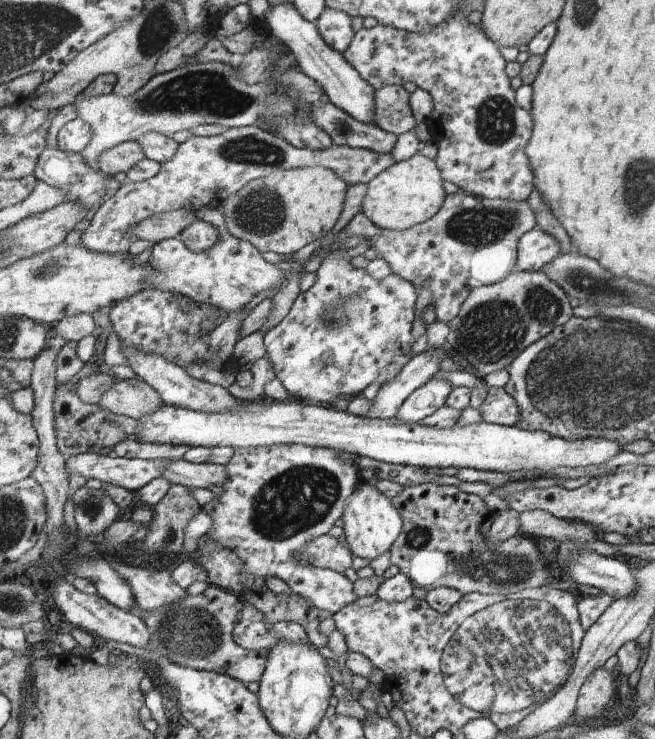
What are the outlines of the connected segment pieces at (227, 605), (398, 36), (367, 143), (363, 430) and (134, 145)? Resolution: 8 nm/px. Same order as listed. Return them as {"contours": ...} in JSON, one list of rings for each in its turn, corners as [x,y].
{"contours":[[[[208,584],[201,595],[187,596],[153,612],[145,612],[137,602],[129,608],[149,627],[151,648],[169,657],[171,662],[185,668],[228,674],[245,684],[251,684],[262,679],[270,650],[247,650],[236,641],[234,629],[239,623],[237,612],[243,610],[243,597],[212,584]]],[[[458,15],[441,24],[433,33],[421,35],[420,33],[406,32],[405,30],[395,29],[389,26],[375,26],[373,30],[361,30],[357,32],[357,38],[353,40],[349,49],[343,53],[343,57],[361,74],[361,77],[368,81],[376,91],[388,85],[403,85],[405,82],[415,83],[418,89],[429,92],[434,99],[434,110],[427,122],[428,130],[438,148],[436,158],[437,165],[440,167],[443,179],[453,183],[459,190],[471,194],[475,197],[489,199],[508,199],[511,201],[527,201],[532,197],[536,190],[535,174],[532,172],[531,163],[528,160],[527,148],[532,140],[535,128],[531,112],[527,112],[515,96],[515,88],[511,86],[511,78],[507,72],[507,60],[499,52],[498,45],[492,42],[488,36],[477,29],[464,15]]],[[[332,103],[314,105],[312,122],[325,130],[335,145],[370,149],[378,154],[392,153],[403,140],[377,124],[360,122]]],[[[270,400],[244,401],[242,405],[219,413],[195,411],[164,403],[158,410],[138,420],[136,432],[145,443],[168,443],[189,447],[256,448],[283,443],[328,447],[374,461],[415,467],[473,468],[483,471],[546,471],[555,468],[601,466],[615,458],[621,442],[609,438],[563,439],[542,431],[529,432],[513,426],[482,421],[465,427],[437,429],[419,423],[393,419],[367,419],[365,416],[337,412],[321,406]]],[[[126,141],[113,149],[107,149],[100,157],[99,169],[107,175],[128,174],[141,160],[144,160],[143,146],[136,141]]]]}

